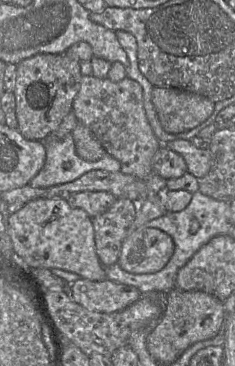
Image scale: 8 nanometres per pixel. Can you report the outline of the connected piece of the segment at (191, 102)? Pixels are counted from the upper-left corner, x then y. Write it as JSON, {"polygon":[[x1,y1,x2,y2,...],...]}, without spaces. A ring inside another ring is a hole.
{"polygon":[[153,87,152,102,168,133,189,131,205,122,215,103,205,96,170,87]]}

